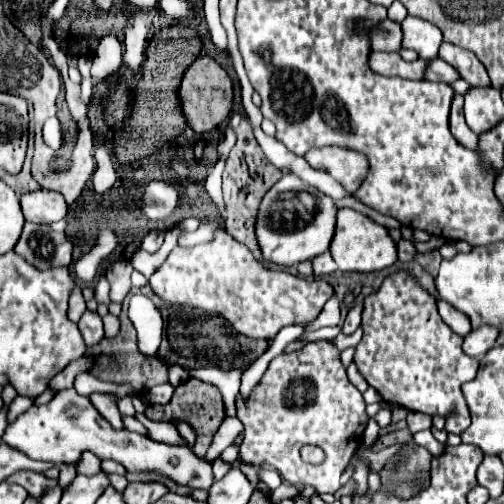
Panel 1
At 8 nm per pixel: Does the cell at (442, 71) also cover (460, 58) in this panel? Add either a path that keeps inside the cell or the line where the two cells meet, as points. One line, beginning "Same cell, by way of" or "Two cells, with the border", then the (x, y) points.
Two cells, with the border (438, 56), (446, 61), (446, 63), (452, 65), (456, 71), (459, 71), (462, 79)

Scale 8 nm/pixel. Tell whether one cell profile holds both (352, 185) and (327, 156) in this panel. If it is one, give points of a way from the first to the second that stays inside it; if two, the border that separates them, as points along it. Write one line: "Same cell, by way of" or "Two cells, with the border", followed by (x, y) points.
Same cell, by way of (342, 171)

